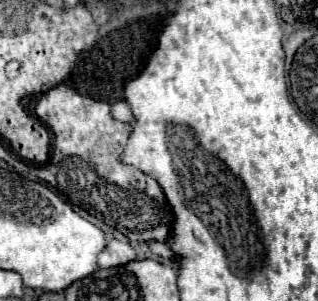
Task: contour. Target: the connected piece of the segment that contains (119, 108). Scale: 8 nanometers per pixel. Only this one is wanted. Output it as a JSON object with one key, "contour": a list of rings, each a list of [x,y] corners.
{"contour":[[[119,101],[113,105],[113,113],[115,113],[115,119],[119,121],[127,121],[127,123],[135,123],[135,117],[131,113],[131,107],[125,103],[125,101]]]}

